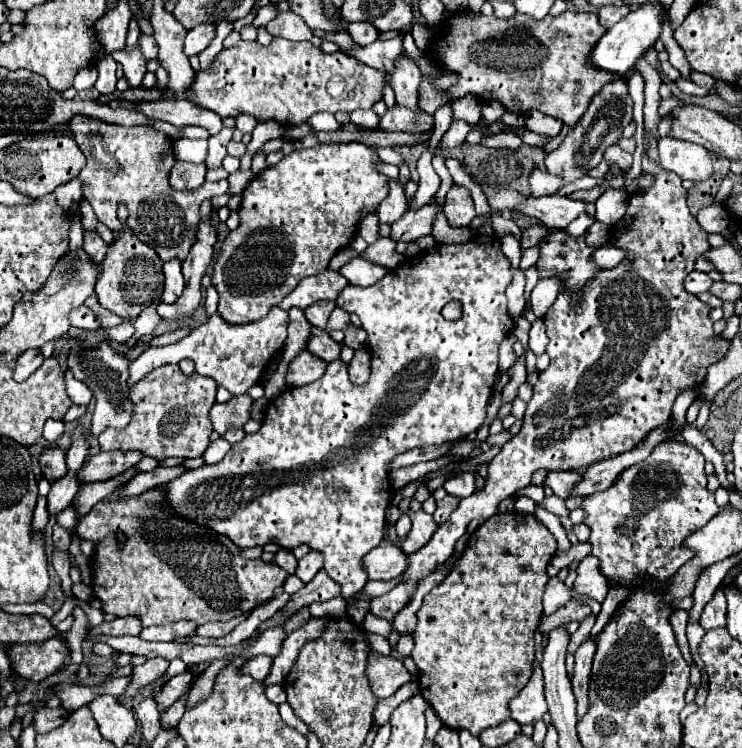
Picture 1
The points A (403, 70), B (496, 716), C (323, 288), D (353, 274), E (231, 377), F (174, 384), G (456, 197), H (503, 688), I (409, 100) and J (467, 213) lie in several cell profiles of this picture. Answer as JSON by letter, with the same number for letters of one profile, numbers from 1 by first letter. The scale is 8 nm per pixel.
{"A":1,"B":2,"C":3,"D":4,"E":5,"F":6,"G":7,"H":2,"I":1,"J":7}

